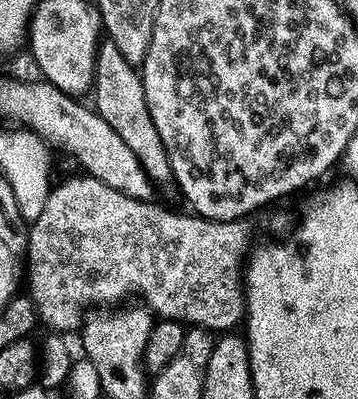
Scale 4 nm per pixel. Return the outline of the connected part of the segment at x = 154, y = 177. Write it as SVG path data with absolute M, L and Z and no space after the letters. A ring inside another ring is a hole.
M103 39L96 50L95 76L93 78L92 97L94 108L102 116L110 128L113 128L125 141L138 162L146 172L149 180L157 187L166 186L173 181L169 157L166 156L165 145L150 117L146 105L145 86L141 82L139 71L122 56L112 41Z

